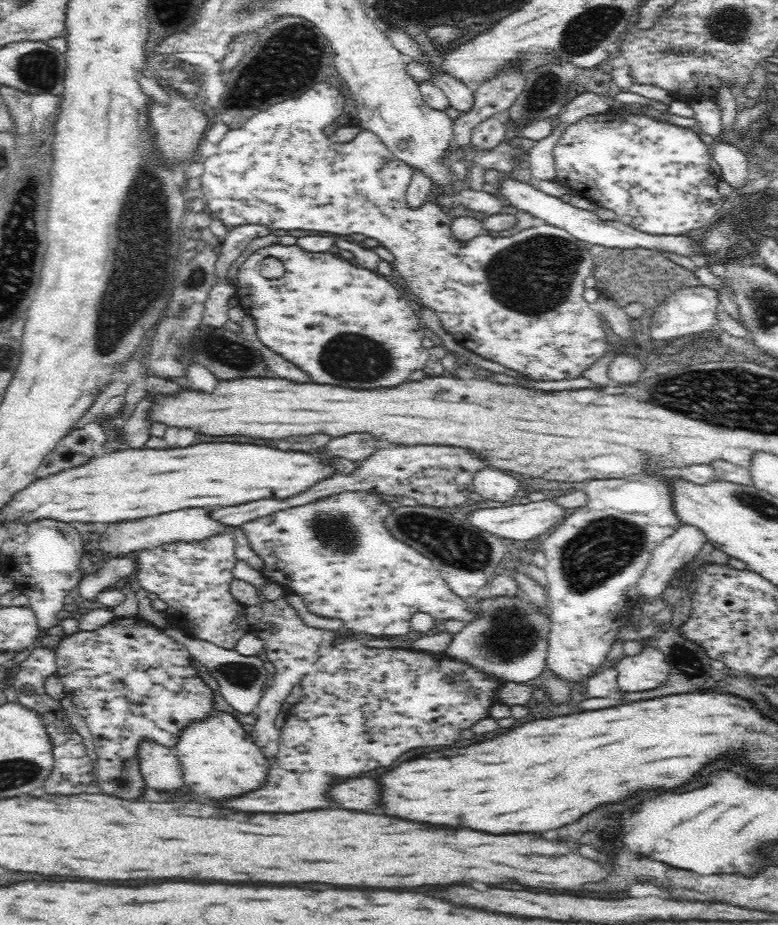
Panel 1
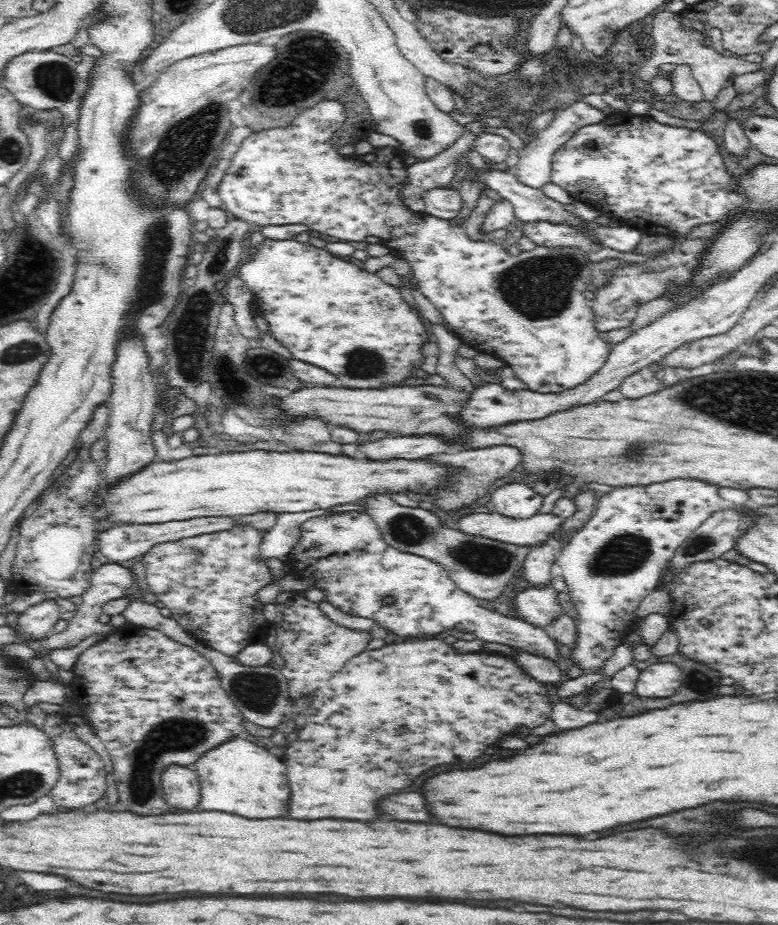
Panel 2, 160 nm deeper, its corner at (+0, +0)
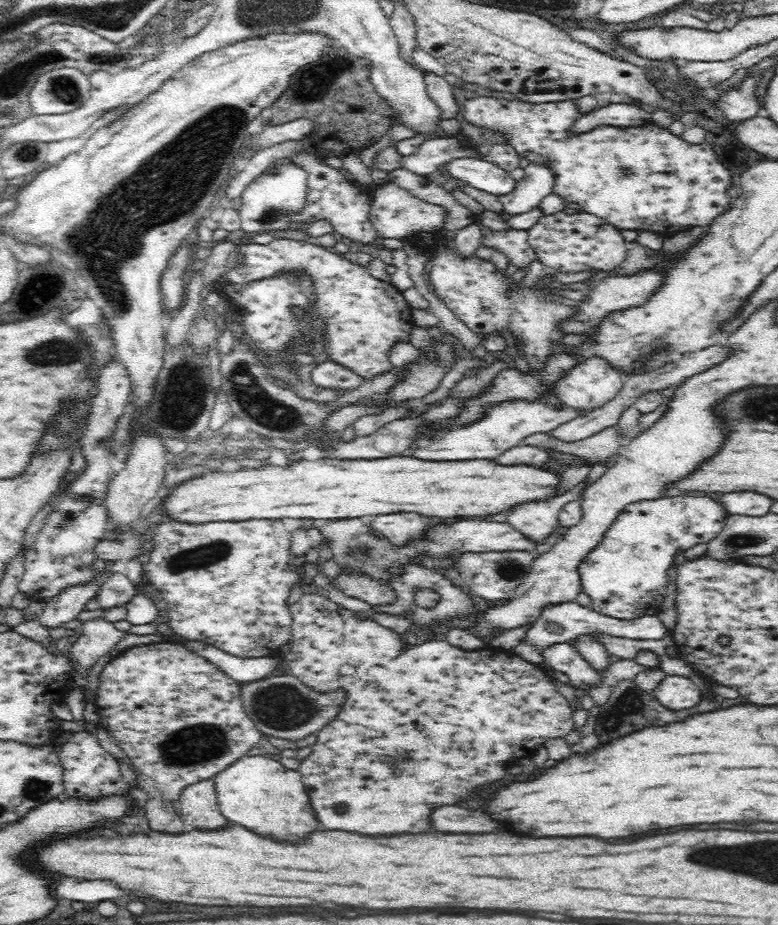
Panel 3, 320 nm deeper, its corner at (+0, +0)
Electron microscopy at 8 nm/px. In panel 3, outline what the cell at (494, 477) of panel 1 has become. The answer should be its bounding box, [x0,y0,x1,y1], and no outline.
[506,483,584,549]

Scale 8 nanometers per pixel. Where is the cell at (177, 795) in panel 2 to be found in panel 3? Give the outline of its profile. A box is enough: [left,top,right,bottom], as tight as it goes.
[176,778,226,826]

